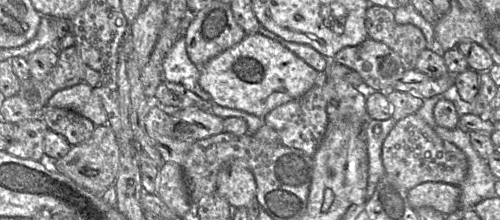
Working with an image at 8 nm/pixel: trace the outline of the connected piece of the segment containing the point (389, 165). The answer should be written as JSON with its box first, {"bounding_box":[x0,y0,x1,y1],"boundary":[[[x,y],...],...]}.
{"bounding_box":[382,114,468,191],"boundary":[[[417,114],[396,121],[382,145],[385,173],[406,191],[425,182],[442,182],[459,186],[466,178],[468,161],[465,153],[441,138]]]}

